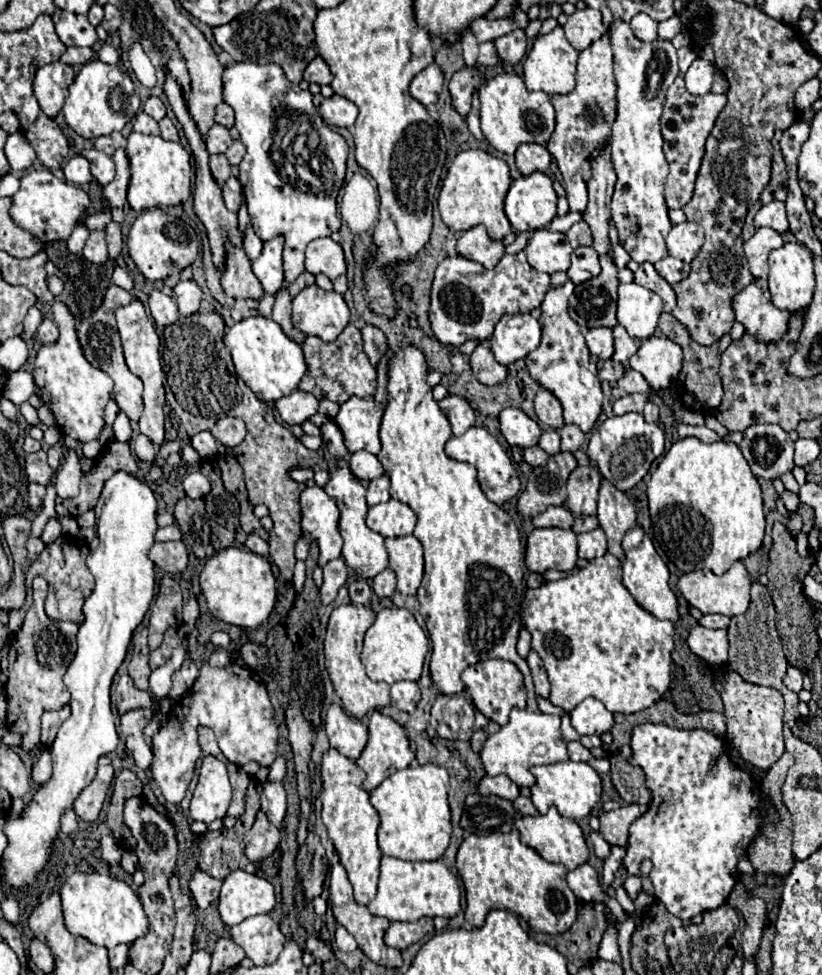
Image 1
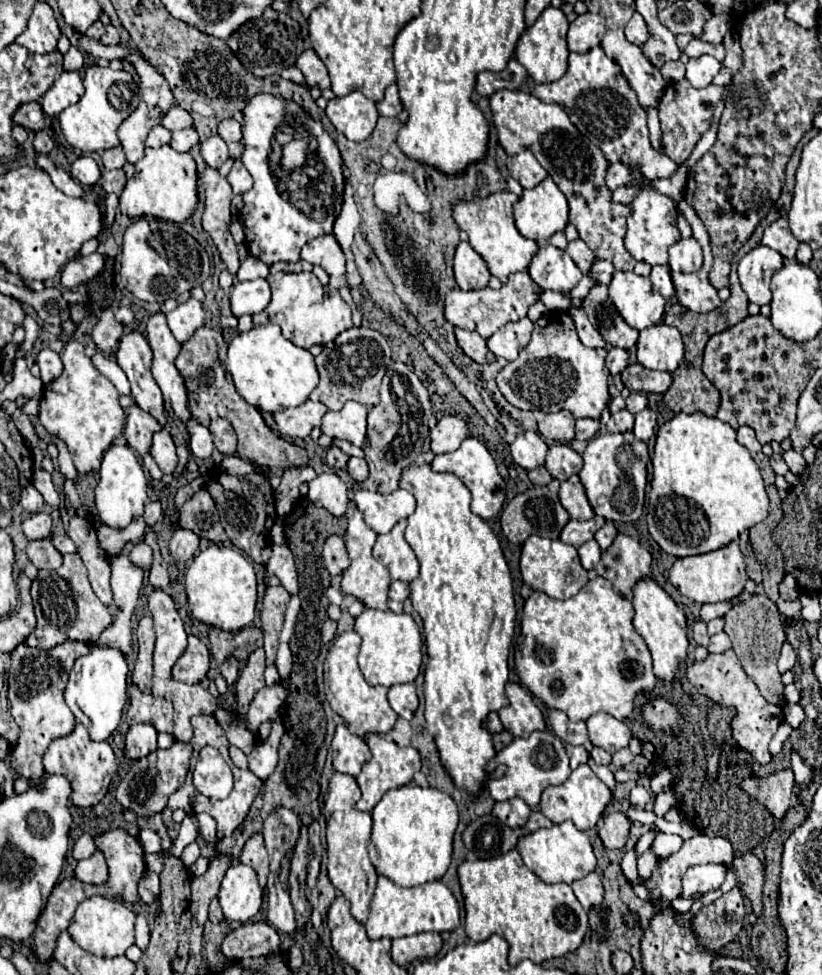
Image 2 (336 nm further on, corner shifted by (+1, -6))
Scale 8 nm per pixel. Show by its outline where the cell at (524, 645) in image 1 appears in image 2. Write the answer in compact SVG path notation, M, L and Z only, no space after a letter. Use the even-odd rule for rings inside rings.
M567 745L565 747L567 749L567 755L569 755L569 759L571 759L571 769L575 769L577 765L581 765L581 763L587 763L587 751L583 749L583 747L575 747L575 745Z

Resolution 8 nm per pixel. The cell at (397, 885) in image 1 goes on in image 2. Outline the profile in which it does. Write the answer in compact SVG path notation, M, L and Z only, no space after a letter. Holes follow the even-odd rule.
M381 875L371 899L371 911L365 927L369 939L381 939L381 937L395 939L423 931L437 931L437 933L453 931L455 927L459 927L459 921L461 921L459 903L443 881L429 881L417 887L399 887L391 879Z

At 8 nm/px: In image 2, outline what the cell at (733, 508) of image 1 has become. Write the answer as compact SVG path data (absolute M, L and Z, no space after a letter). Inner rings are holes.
M679 413L659 427L653 453L653 479L647 507L647 525L651 537L665 553L675 557L691 557L717 551L731 541L737 541L743 531L761 523L767 517L767 509L769 499L759 467L751 459L747 447L743 447L735 439L735 431L731 429L731 425L699 413Z

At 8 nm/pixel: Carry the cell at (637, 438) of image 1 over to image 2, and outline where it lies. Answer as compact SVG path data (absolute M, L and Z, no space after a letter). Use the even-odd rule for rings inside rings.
M631 431L605 433L593 437L581 457L583 457L583 467L579 471L579 477L595 515L601 515L613 523L637 521L643 513L643 503L645 503L647 463L649 463L647 443L635 439Z

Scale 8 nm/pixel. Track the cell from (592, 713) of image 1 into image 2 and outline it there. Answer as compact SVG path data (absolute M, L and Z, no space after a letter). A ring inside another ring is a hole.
M595 713L587 719L587 729L589 729L589 739L595 747L601 747L609 753L615 753L623 747L629 745L629 739L631 739L631 731L629 727L607 715L607 713Z

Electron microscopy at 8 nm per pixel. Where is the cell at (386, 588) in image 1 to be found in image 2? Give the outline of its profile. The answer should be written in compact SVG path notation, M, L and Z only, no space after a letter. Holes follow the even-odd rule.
M393 581L389 587L389 599L395 601L405 601L409 597L409 585L403 581Z

